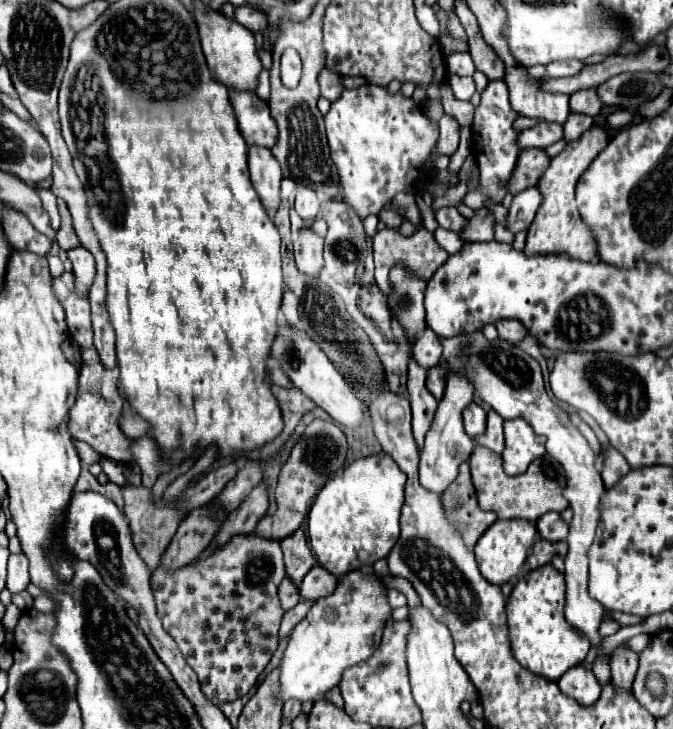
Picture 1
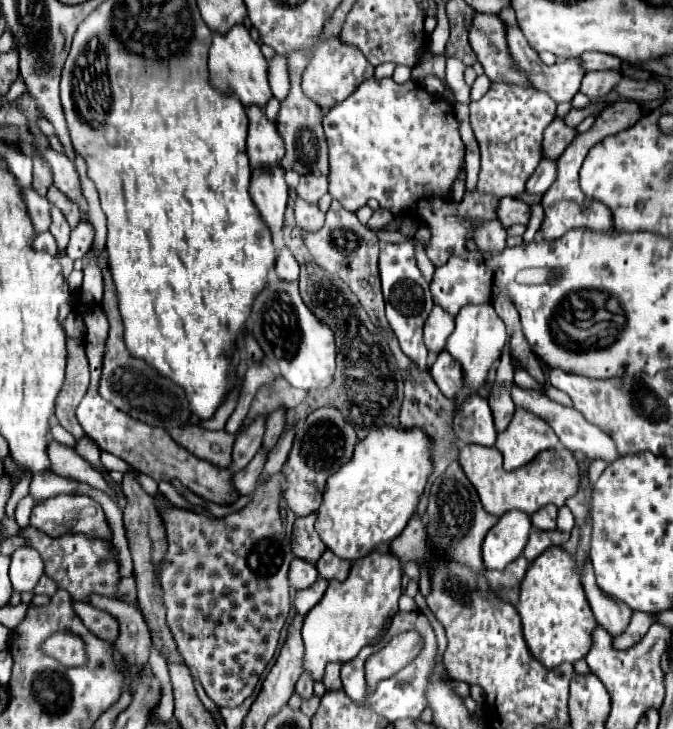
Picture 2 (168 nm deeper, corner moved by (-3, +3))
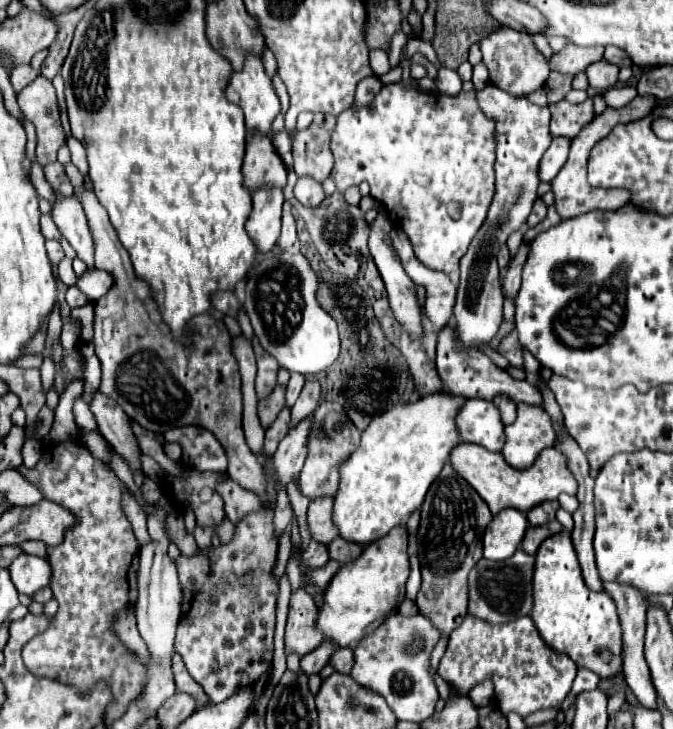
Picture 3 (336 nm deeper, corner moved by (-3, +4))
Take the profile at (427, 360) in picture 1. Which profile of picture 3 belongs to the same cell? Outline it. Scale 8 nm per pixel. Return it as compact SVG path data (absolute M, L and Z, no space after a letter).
M398 228L394 230L392 244L398 250L402 268L406 270L410 280L426 288L426 316L432 322L434 332L438 332L440 326L446 326L448 320L452 318L452 308L456 302L458 286L454 284L454 280L448 274L428 270L426 266L422 266L418 262L418 258L414 258L412 246L402 230L398 230Z

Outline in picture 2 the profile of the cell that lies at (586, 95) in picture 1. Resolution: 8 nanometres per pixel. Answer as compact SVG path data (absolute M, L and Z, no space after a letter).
M590 71L590 75L584 75L580 91L590 101L604 99L612 91L612 87L620 81L620 77L622 77L620 71Z

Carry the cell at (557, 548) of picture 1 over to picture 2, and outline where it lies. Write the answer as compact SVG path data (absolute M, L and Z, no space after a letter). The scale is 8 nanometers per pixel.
M534 529L532 535L530 535L530 543L526 545L526 551L524 551L524 557L528 563L532 563L538 555L542 555L546 549L550 547L560 547L564 545L566 541L570 539L570 533L562 533L562 531L538 531Z

